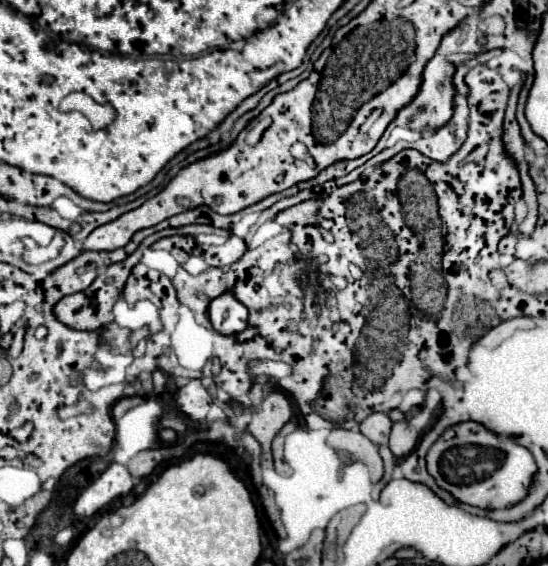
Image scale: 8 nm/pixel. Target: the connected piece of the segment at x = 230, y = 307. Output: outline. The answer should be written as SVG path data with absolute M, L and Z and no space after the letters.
M221 293L209 303L209 319L215 331L233 335L247 327L247 307L233 293Z

